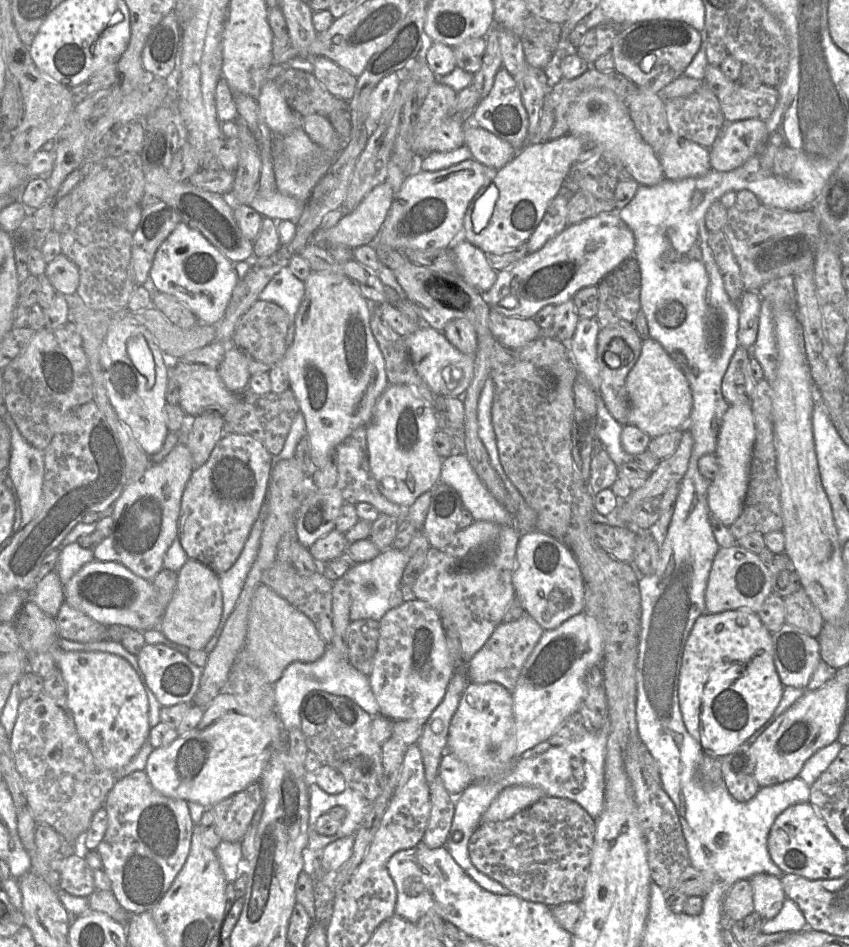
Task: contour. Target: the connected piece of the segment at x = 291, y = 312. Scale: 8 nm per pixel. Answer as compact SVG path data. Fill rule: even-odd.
M289 266L281 268L259 294L260 300L274 302L287 311L289 322L286 343L288 347L294 341L295 317L303 301L304 294L304 281L298 279L291 272Z

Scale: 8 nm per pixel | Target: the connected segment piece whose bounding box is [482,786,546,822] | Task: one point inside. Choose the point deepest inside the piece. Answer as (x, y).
(512, 800)

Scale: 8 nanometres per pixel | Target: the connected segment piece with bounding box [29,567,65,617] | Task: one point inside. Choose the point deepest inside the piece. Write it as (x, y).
(48, 594)

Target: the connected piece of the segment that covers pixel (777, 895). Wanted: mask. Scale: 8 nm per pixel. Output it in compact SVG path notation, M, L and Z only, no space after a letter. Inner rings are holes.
M759 873L751 877L754 911L768 920L775 917L783 907L786 894L777 876Z

